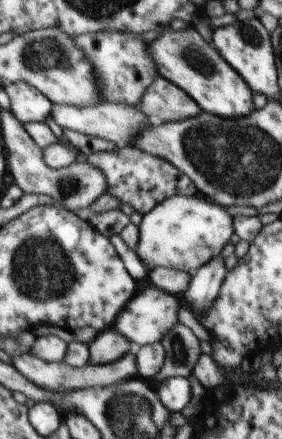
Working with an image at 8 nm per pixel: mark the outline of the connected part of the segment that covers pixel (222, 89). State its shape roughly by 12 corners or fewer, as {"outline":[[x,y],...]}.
{"outline":[[194,24],[148,43],[158,74],[202,111],[254,110],[253,91]]}

